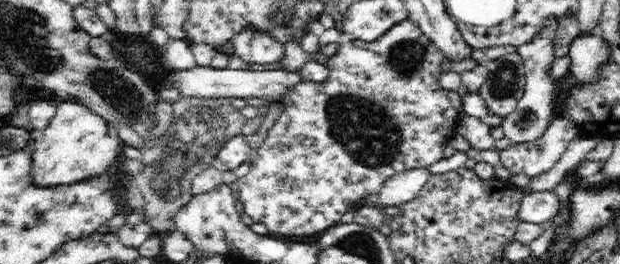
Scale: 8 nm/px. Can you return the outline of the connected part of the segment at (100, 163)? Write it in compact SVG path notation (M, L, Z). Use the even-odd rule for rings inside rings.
M60 101L50 123L32 141L32 184L38 188L58 188L104 176L114 169L113 164L123 146L118 132L103 117L92 113L78 101Z

